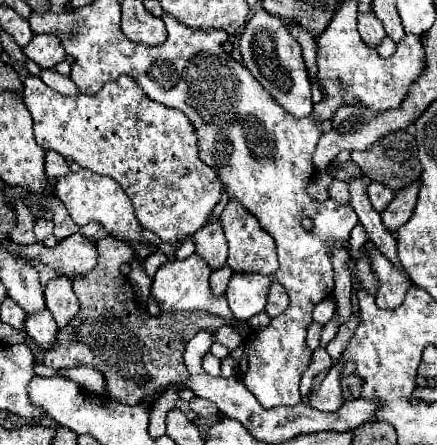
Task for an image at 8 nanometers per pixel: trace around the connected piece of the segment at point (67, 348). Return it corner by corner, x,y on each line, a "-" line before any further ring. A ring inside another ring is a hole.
103,237
97,241
97,251
99,251
99,257
97,257
95,269
89,271
85,277
77,277
73,281
73,291
79,297
81,309
75,315
75,319
71,321
71,325
67,325
67,329
59,331
57,347
53,351
43,351
31,339
27,341
27,345
33,349
37,363
43,363
43,365
55,367
55,369
69,369
69,367
81,367
81,365
95,367
107,379
111,399
123,401
125,405
135,405
137,401
143,401
149,407
153,407
153,403
157,399
155,395
163,393
169,385
181,383
181,379
187,379
183,353
185,353
185,343
191,339
191,335
195,335
199,329
215,332
218,328
230,323
221,317
211,317
207,311
162,312
159,317
151,317
147,311
141,311
137,307
133,287
131,287
129,279
123,277
123,273
119,269
125,261
133,261
133,257
135,257
133,249
115,237

